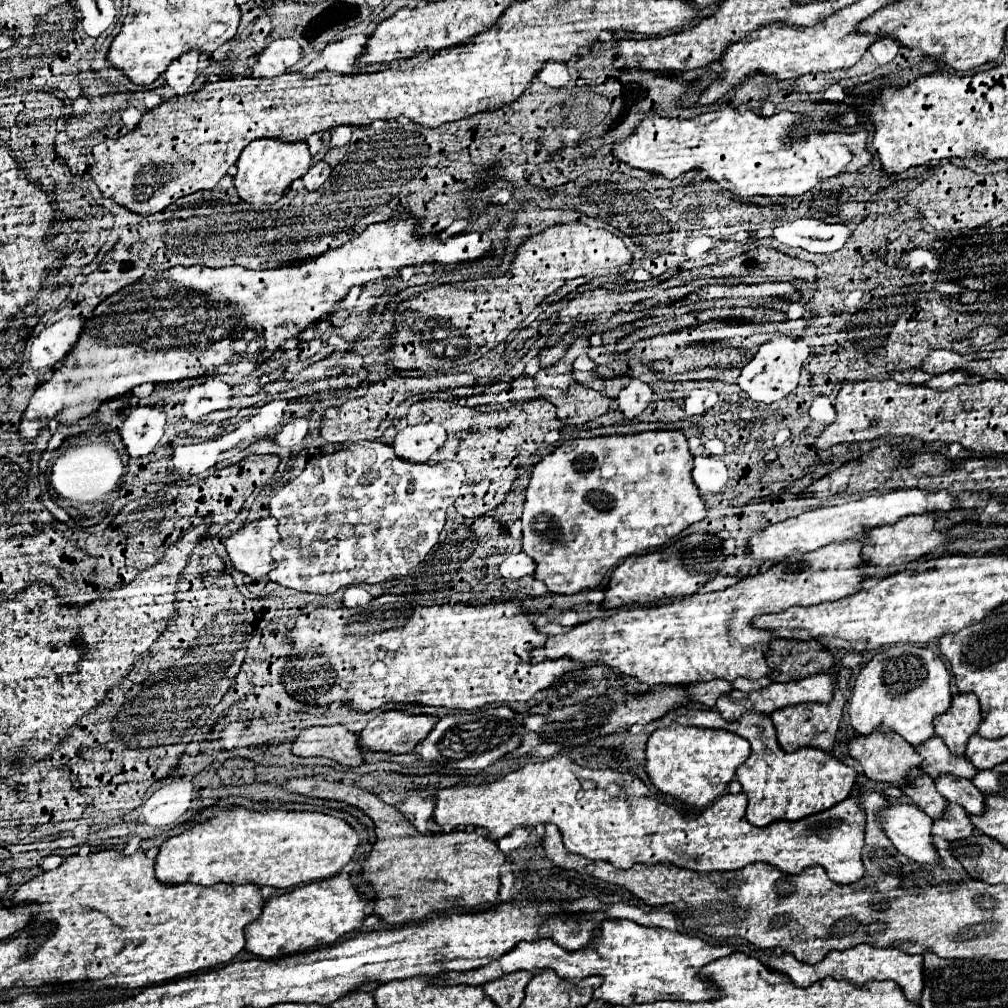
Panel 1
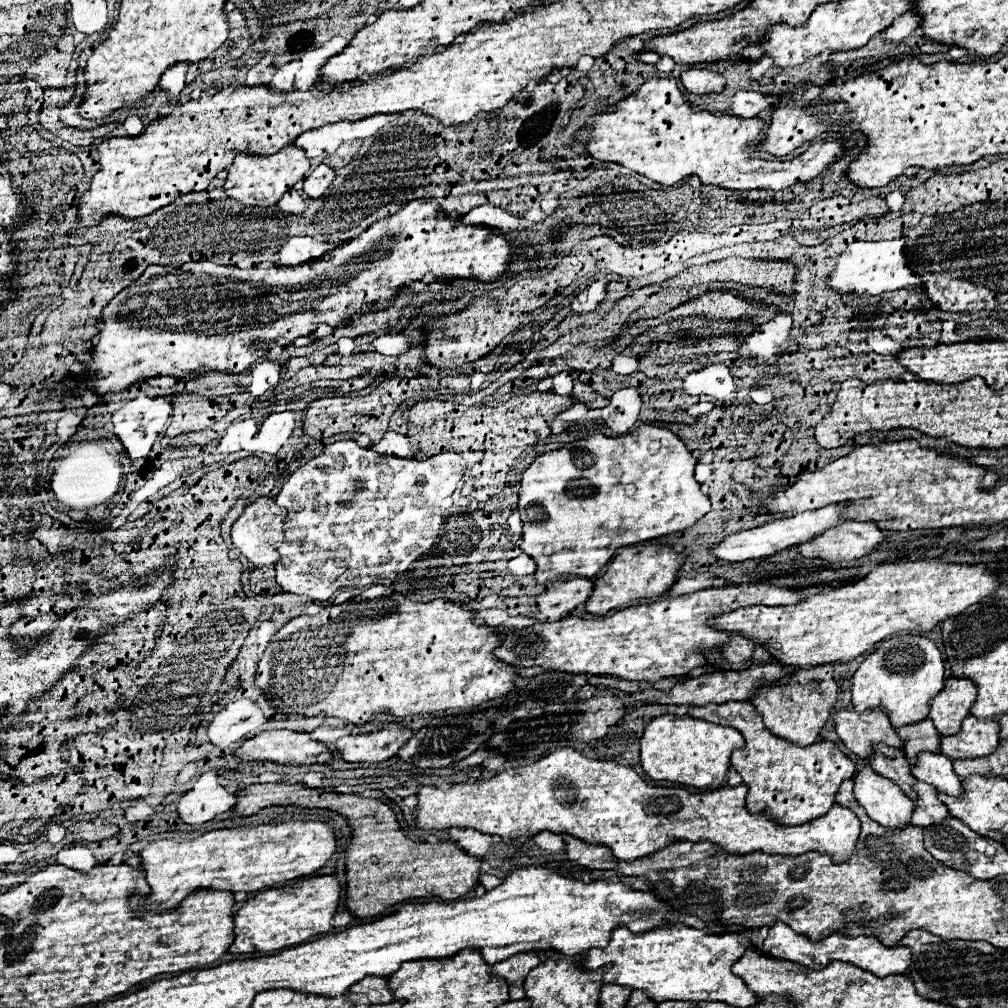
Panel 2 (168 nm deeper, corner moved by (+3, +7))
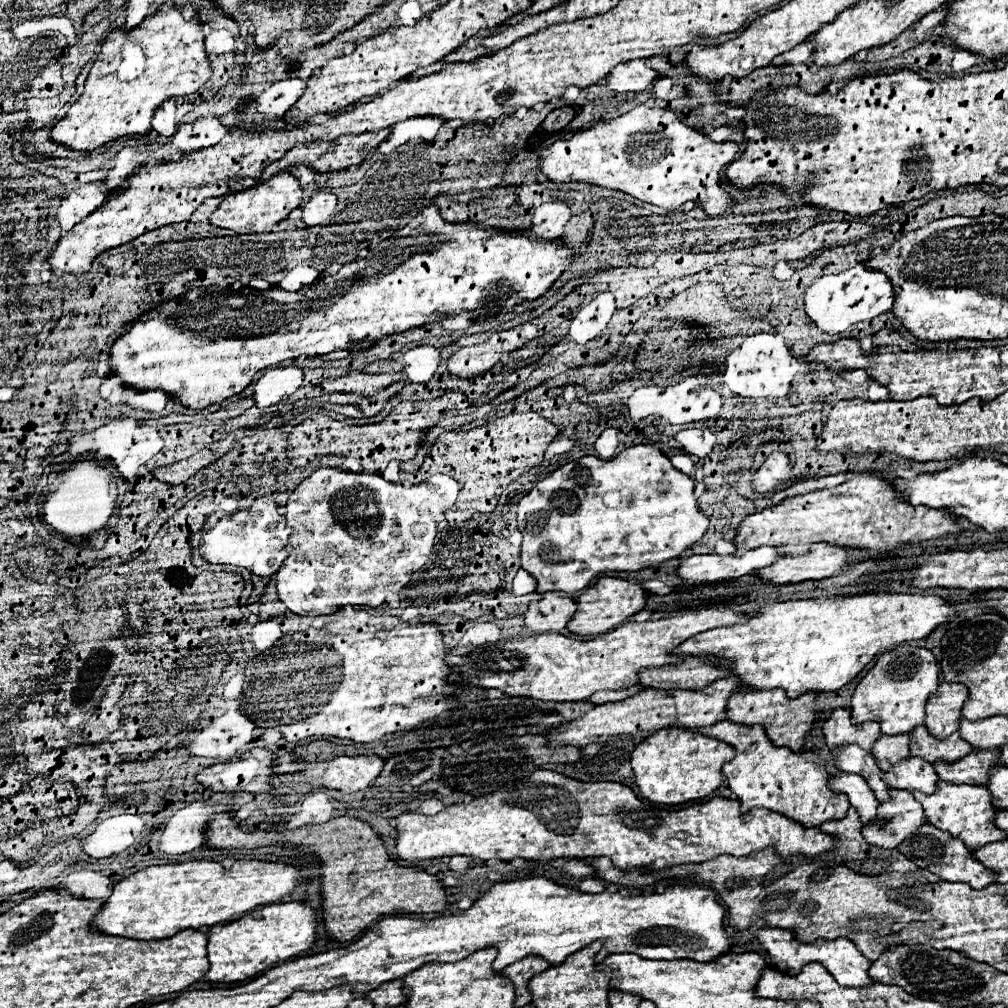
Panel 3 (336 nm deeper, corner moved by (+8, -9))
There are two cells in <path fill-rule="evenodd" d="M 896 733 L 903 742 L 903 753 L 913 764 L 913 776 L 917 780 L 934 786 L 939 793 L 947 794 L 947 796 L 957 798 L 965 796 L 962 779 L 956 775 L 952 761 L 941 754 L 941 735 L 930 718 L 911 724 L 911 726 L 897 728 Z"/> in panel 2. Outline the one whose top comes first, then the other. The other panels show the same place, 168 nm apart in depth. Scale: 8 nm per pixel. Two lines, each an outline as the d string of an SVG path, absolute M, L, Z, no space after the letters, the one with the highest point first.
M930 718L897 728L896 733L903 742L903 753L912 764L918 763L922 752L941 753L941 735Z
M922 752L912 771L917 780L934 786L939 793L957 798L965 796L962 779L956 775L952 761L941 753Z

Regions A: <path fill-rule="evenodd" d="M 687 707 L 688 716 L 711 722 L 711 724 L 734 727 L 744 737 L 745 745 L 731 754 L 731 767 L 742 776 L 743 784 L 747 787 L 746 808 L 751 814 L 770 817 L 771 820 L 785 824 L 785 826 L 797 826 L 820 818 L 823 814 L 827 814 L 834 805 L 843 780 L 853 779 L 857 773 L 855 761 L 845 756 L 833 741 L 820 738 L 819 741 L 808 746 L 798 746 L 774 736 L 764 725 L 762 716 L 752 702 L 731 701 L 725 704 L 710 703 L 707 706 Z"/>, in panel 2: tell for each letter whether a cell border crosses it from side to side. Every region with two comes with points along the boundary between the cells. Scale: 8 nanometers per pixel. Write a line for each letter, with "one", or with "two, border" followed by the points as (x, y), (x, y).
A: one

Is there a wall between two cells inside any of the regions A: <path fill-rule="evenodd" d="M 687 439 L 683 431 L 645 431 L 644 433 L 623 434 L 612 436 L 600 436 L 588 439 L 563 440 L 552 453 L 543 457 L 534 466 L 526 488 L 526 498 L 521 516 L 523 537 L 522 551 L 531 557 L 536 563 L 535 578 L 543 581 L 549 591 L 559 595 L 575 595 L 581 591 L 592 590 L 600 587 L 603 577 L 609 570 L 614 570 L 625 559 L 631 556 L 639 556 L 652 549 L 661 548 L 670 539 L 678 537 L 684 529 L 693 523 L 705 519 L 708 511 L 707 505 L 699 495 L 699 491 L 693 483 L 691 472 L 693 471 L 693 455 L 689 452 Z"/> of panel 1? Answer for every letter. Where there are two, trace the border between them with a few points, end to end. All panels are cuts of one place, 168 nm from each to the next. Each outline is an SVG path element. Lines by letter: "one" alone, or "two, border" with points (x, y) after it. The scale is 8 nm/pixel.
A: one

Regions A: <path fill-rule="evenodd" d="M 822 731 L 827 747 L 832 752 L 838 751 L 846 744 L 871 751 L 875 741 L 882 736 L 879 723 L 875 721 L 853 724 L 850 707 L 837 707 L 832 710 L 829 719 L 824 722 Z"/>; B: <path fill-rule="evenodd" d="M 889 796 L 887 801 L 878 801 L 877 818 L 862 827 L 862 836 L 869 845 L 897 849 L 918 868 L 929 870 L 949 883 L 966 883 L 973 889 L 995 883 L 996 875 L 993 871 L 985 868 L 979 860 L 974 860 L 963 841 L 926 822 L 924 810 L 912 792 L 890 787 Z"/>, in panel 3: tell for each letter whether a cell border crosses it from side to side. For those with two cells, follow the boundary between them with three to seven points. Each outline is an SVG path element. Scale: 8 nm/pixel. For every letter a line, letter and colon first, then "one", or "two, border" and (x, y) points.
A: one
B: two, border (925, 820), (911, 834), (897, 848)

